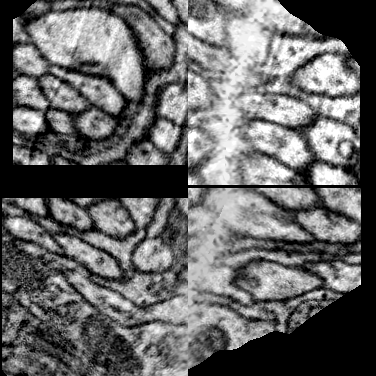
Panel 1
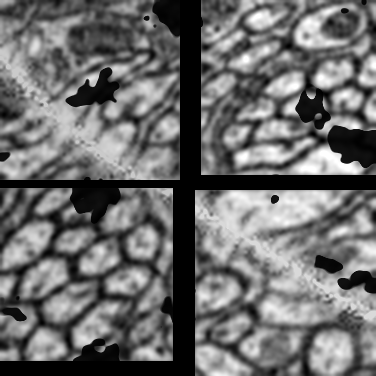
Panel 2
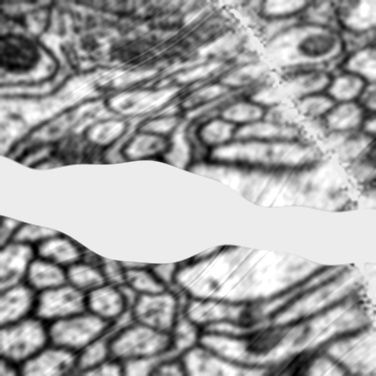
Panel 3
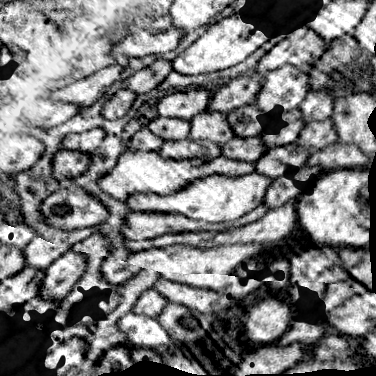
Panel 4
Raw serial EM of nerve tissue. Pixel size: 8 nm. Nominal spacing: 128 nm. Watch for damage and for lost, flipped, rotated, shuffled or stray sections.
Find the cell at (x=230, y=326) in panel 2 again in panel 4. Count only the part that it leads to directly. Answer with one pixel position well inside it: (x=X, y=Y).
(x=151, y=304)

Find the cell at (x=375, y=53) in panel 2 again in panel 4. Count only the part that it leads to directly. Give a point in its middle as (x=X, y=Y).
(x=285, y=89)

